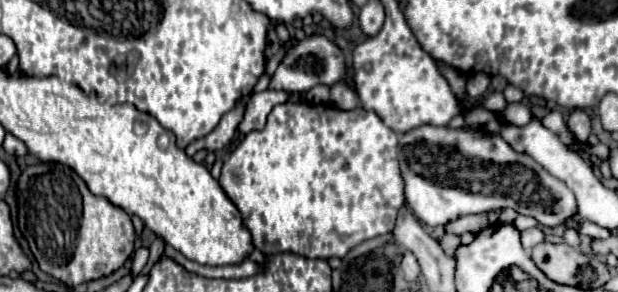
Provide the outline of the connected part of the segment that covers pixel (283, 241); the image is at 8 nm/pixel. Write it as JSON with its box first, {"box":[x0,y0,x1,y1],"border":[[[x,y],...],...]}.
{"box":[219,103,405,259],"border":[[[283,103],[277,105],[263,131],[251,131],[247,133],[247,137],[237,145],[237,149],[229,155],[229,159],[223,165],[219,183],[223,187],[225,193],[229,193],[229,199],[237,205],[237,209],[243,215],[243,223],[245,227],[249,227],[251,235],[253,235],[253,245],[255,249],[267,253],[267,255],[275,255],[275,253],[297,253],[303,257],[311,257],[311,259],[329,259],[329,257],[343,257],[347,255],[355,245],[373,239],[377,235],[385,235],[391,231],[391,227],[395,225],[395,217],[405,201],[403,195],[403,179],[399,175],[399,161],[397,161],[397,135],[395,131],[391,131],[373,111],[365,113],[365,111],[341,111],[341,109],[333,109],[333,107],[325,107],[325,105],[309,105],[309,103]]]}

